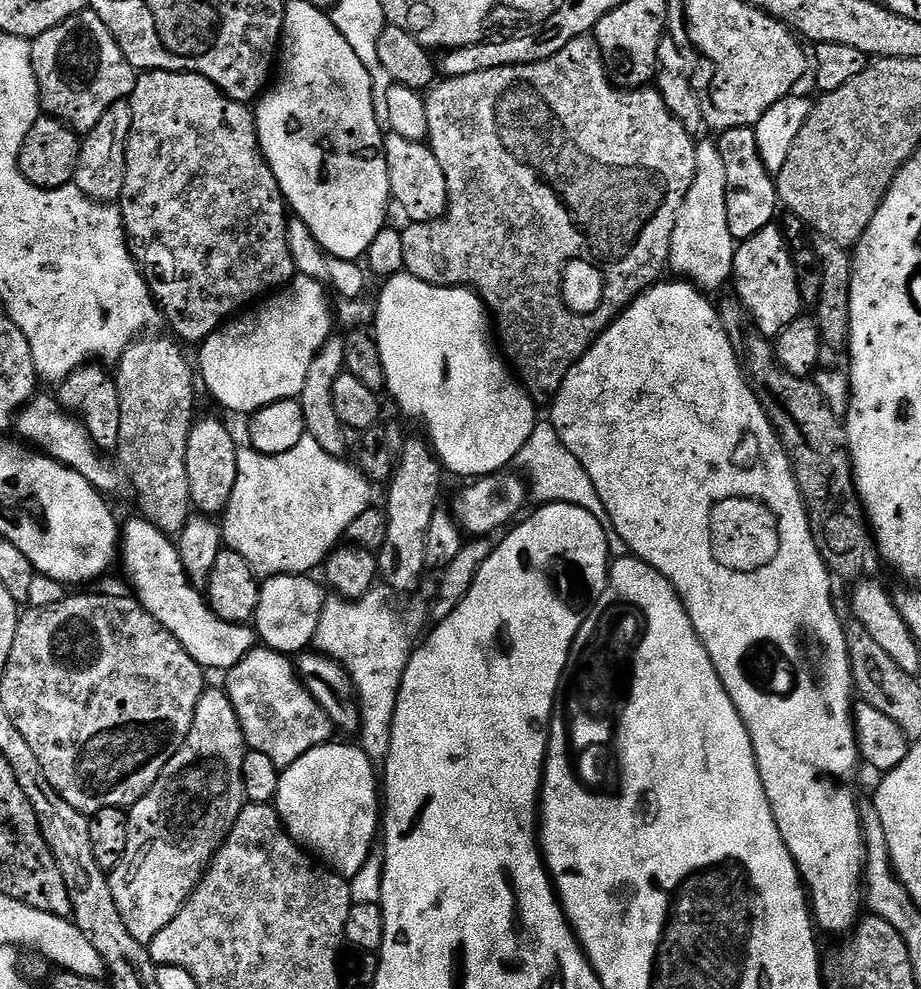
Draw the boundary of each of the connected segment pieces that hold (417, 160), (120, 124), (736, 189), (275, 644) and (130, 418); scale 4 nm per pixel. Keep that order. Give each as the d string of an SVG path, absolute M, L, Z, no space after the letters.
M388 134L384 138L384 153L392 191L391 199L395 207L397 204L414 224L430 224L441 219L448 211L446 174L442 174L442 166L438 166L438 158L434 158L427 143Z
M119 100L110 106L110 110L106 110L106 114L102 114L98 126L94 126L94 130L83 137L74 183L78 190L82 190L82 194L98 204L112 204L119 201L122 194L122 186L126 182L126 150L131 121L131 103L128 100Z
M755 127L726 128L719 133L718 143L722 162L726 166L726 214L730 222L730 234L737 242L749 240L758 230L777 219L776 208L780 204L780 195L776 192L773 173L766 170L762 154L758 154L758 138Z
M311 575L302 576L270 576L261 583L260 601L254 621L254 629L261 636L263 643L275 652L293 654L311 645L316 638L318 622L322 618L322 610L326 599L325 589L319 579Z
M160 336L154 337L153 340L144 339L148 338L137 338L134 343L124 351L124 355L120 357L114 368L116 389L120 395L120 405L122 406L122 426L118 430L118 455L124 459L124 464L122 463L123 471L127 473L127 475L128 472L132 475L132 488L136 491L137 498L140 499L140 508L144 511L141 512L143 519L149 520L155 528L160 528L164 532L179 534L186 526L189 515L193 511L192 499L190 498L190 478L186 470L186 448L190 442L190 430L198 416L198 413L196 413L196 384L192 381L192 374L194 378L194 368L193 365L192 368L188 365L187 358L180 353L181 345L173 339L167 338L168 340L163 340Z

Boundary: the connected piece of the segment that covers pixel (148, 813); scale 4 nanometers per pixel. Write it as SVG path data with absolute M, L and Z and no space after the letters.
M205 687L198 710L194 710L194 722L186 742L178 754L170 758L152 789L128 812L126 854L118 867L111 869L110 879L114 902L118 902L126 930L130 930L130 934L134 934L134 938L145 946L154 939L158 930L170 926L170 922L182 911L208 871L216 850L224 845L234 822L238 822L238 814L242 814L246 803L242 786L245 751L242 726L227 691L223 687Z

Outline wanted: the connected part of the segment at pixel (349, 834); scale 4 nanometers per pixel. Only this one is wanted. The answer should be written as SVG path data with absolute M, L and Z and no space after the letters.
M329 742L302 754L298 762L281 771L274 807L288 835L301 848L319 858L333 872L350 878L358 874L358 870L362 870L374 851L372 843L375 840L377 843L382 828L382 792L378 787L377 769L376 772L372 769L375 768L374 761L364 753L364 749L355 743L336 743Z

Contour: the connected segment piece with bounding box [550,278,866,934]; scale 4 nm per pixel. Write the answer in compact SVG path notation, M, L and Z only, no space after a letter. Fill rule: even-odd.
M672 278L669 284L665 282L657 282L637 296L607 328L597 337L592 347L588 352L570 370L570 374L566 374L566 378L562 382L562 386L558 389L554 399L551 401L550 409L552 408L552 417L550 423L554 430L558 430L558 438L562 438L562 442L566 446L566 450L570 450L570 454L574 454L574 458L578 458L578 462L582 462L582 466L586 470L586 474L590 474L590 482L594 482L594 490L598 494L598 498L604 507L604 516L607 523L610 525L611 531L620 535L620 540L625 544L627 551L635 556L637 560L644 560L650 566L654 566L654 570L658 570L661 574L670 581L674 586L674 590L680 596L680 601L684 603L684 609L688 611L690 622L694 626L694 630L698 634L698 638L706 646L706 650L710 654L710 662L714 666L714 670L718 674L718 678L722 682L722 686L726 690L726 694L734 702L734 706L738 710L738 714L742 718L742 722L746 726L746 730L752 739L754 746L754 754L756 755L756 765L760 771L762 778L762 786L766 790L766 798L772 807L774 818L778 822L778 830L782 834L782 838L786 842L786 846L790 850L790 854L794 858L796 868L800 872L800 878L804 881L807 891L810 893L810 911L814 917L814 924L821 933L824 932L844 932L843 934L851 933L852 929L856 927L858 921L861 919L862 911L860 912L860 904L862 908L862 881L866 876L866 849L864 847L864 830L860 822L860 809L861 805L856 804L856 796L847 788L844 783L847 782L848 776L852 776L856 772L856 767L861 767L862 761L860 759L860 746L856 743L856 726L854 723L854 704L852 708L852 696L854 700L854 681L852 679L852 663L848 657L848 633L846 631L845 621L840 621L840 616L836 613L836 608L832 605L832 580L834 581L833 573L828 571L828 565L825 564L822 554L820 553L819 546L814 542L812 537L812 525L808 519L808 509L804 506L804 500L800 497L800 487L796 484L796 476L792 473L792 460L788 456L788 451L782 446L780 436L776 433L776 429L772 427L770 418L766 414L766 410L760 404L760 399L754 394L751 384L748 383L747 376L744 375L744 369L740 367L740 361L736 359L736 351L734 346L730 346L730 338L726 334L724 325L720 323L720 314L715 303L711 304L709 297L705 295L701 289L696 285L685 282L680 278Z

